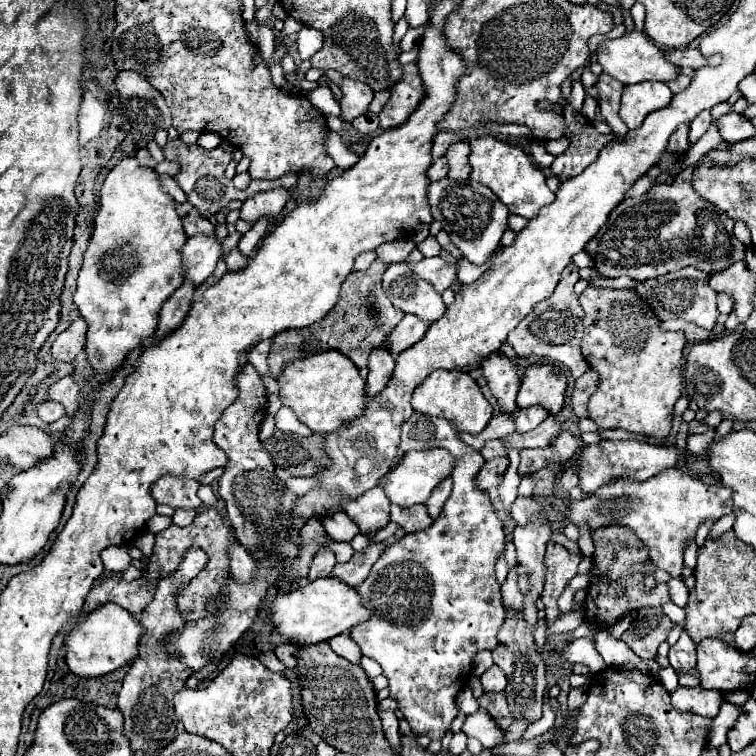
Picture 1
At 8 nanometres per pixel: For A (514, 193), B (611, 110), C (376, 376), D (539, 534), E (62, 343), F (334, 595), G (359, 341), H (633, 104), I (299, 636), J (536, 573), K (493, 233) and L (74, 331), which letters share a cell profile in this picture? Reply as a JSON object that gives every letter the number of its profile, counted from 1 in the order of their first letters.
{"A":1,"B":2,"C":3,"D":4,"E":5,"F":6,"G":7,"H":8,"I":6,"J":4,"K":9,"L":5}

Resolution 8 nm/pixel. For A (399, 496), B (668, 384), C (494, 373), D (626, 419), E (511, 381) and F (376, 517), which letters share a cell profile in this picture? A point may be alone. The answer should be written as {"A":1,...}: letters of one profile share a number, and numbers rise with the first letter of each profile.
{"A":1,"B":2,"C":3,"D":2,"E":3,"F":4}

